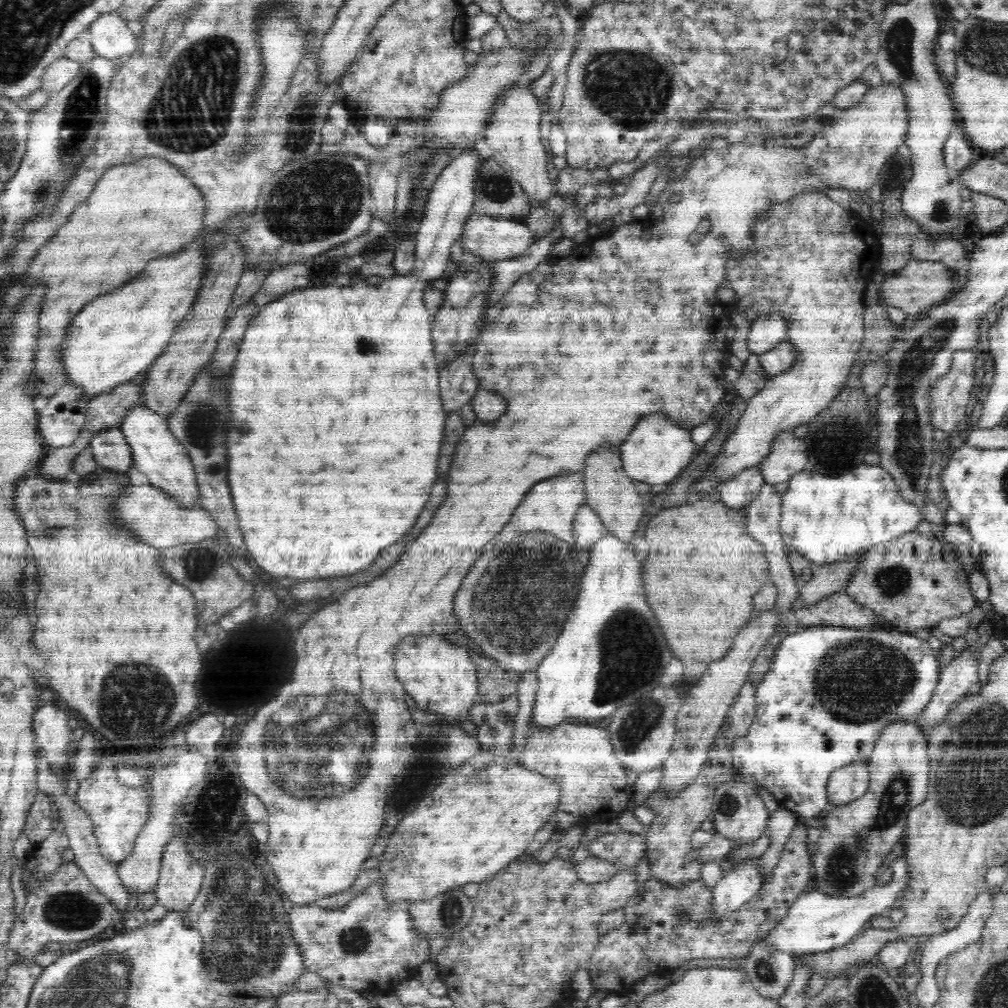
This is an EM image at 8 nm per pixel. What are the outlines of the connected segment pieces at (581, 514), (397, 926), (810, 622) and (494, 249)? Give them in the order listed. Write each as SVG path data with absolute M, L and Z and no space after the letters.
M582 505L577 510L573 522L575 546L580 549L589 549L605 533L605 526L599 514L589 505Z
M383 878L373 880L372 886L366 888L364 894L358 894L348 904L336 908L336 910L326 910L317 904L294 906L292 912L288 912L288 923L292 929L293 938L300 948L300 955L304 959L306 970L315 972L328 983L342 988L359 991L366 988L382 988L388 984L395 986L413 975L419 965L430 961L430 942L428 937L418 935L415 931L413 919L409 915L409 900L398 900L389 902L382 894Z
M845 591L834 592L814 606L796 609L792 620L804 627L842 626L862 628L880 624L880 617L869 608L854 602Z
M473 211L468 216L466 224L464 224L464 232L461 234L460 242L462 242L462 245L468 252L481 256L489 262L496 262L498 260L508 260L508 258L522 256L535 240L534 233L528 229L525 222L520 223L513 219L491 217L490 215L482 215Z

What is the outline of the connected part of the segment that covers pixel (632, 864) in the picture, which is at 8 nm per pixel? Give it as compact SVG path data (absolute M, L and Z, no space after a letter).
M605 834L589 842L588 849L590 855L615 864L619 871L636 868L640 858L647 854L646 834Z

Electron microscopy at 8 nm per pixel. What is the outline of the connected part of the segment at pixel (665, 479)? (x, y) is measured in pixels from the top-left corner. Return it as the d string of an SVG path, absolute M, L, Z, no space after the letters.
M658 412L654 416L646 416L640 424L636 424L636 428L621 444L619 453L623 469L632 480L656 488L675 481L697 452L690 430L674 424L667 414Z

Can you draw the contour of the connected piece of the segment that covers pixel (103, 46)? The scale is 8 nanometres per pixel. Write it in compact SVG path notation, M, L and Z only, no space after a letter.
M115 12L102 14L90 26L90 44L98 59L118 60L136 50L137 36Z

